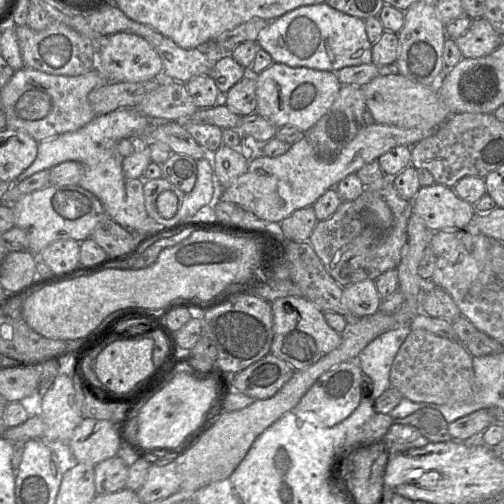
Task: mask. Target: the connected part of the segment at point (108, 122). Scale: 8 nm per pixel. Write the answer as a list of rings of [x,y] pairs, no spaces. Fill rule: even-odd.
[[[119,108],[108,114],[96,116],[74,132],[40,141],[36,159],[22,172],[16,182],[42,170],[50,170],[63,162],[79,162],[84,167],[84,175],[79,186],[94,194],[102,203],[106,215],[126,228],[126,178],[122,169],[123,157],[117,151],[117,143],[121,139],[138,139],[148,130],[148,124],[152,120],[158,119],[149,118],[136,108]]]

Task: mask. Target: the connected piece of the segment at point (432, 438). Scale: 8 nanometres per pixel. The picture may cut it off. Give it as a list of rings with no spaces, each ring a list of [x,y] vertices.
[[[422,408],[405,418],[393,419],[393,424],[410,425],[417,428],[429,442],[453,440],[448,431],[449,424],[435,408]]]

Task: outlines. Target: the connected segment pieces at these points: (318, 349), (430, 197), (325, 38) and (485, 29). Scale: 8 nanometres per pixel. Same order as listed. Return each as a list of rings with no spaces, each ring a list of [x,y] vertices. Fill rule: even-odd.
[[[278,298],[271,303],[271,307],[273,340],[270,353],[290,364],[295,371],[310,367],[340,345],[341,334],[328,325],[324,311],[306,298]]]
[[[442,184],[421,186],[412,200],[412,213],[417,214],[430,232],[462,230],[472,227],[474,205],[461,199]]]
[[[326,2],[301,6],[270,21],[257,37],[257,43],[272,57],[273,62],[290,67],[307,67],[322,71],[338,71],[349,66],[372,63],[372,46],[365,20],[340,12]]]
[[[476,18],[468,30],[455,39],[463,58],[487,56],[502,44],[502,36],[484,18]]]

